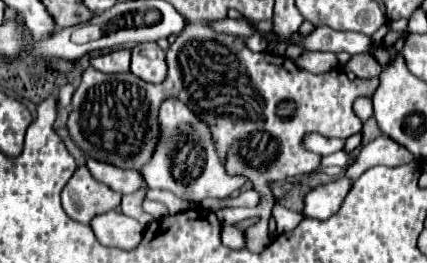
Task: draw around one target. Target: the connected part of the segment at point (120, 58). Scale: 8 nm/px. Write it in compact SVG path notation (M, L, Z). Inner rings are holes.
M117 49L107 55L93 57L91 67L95 67L97 71L103 71L103 73L125 73L125 71L129 71L129 61L131 61L129 49Z

